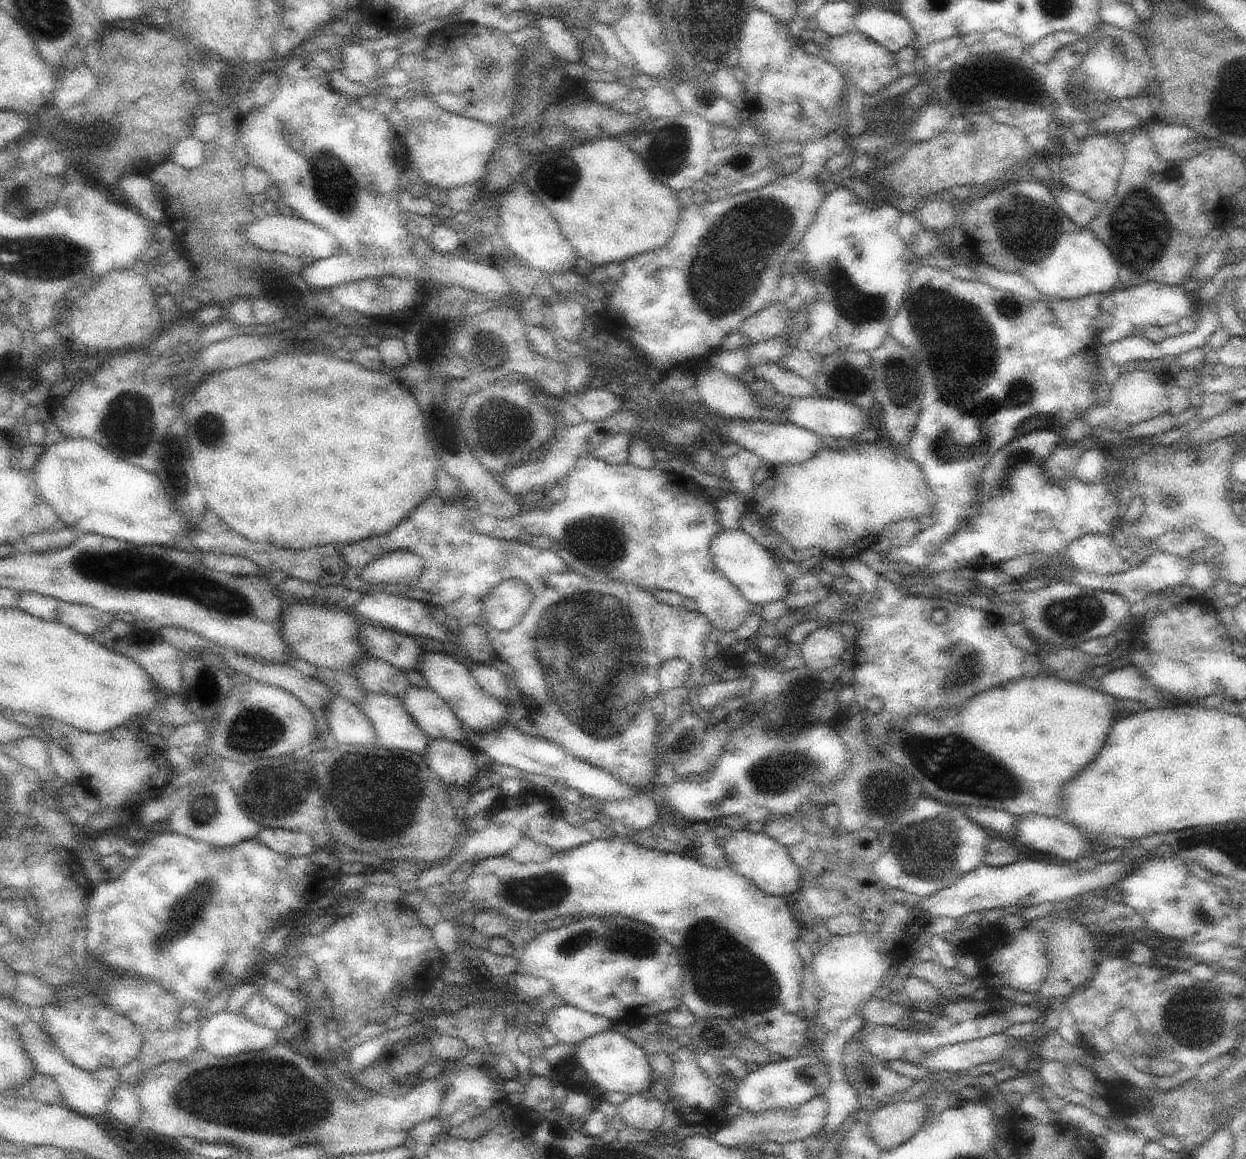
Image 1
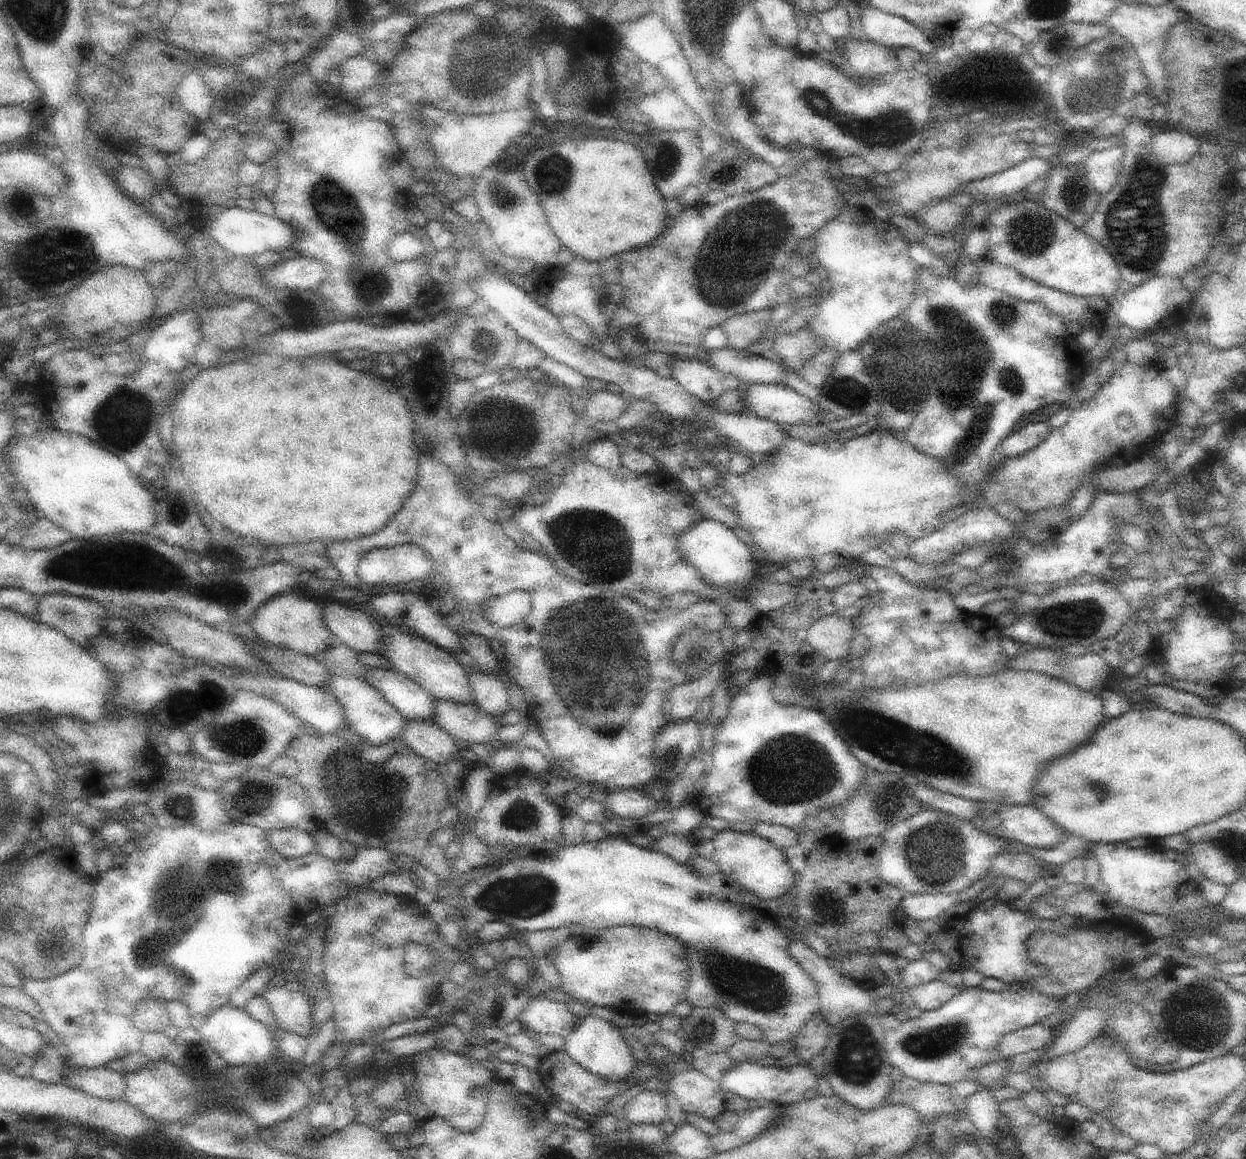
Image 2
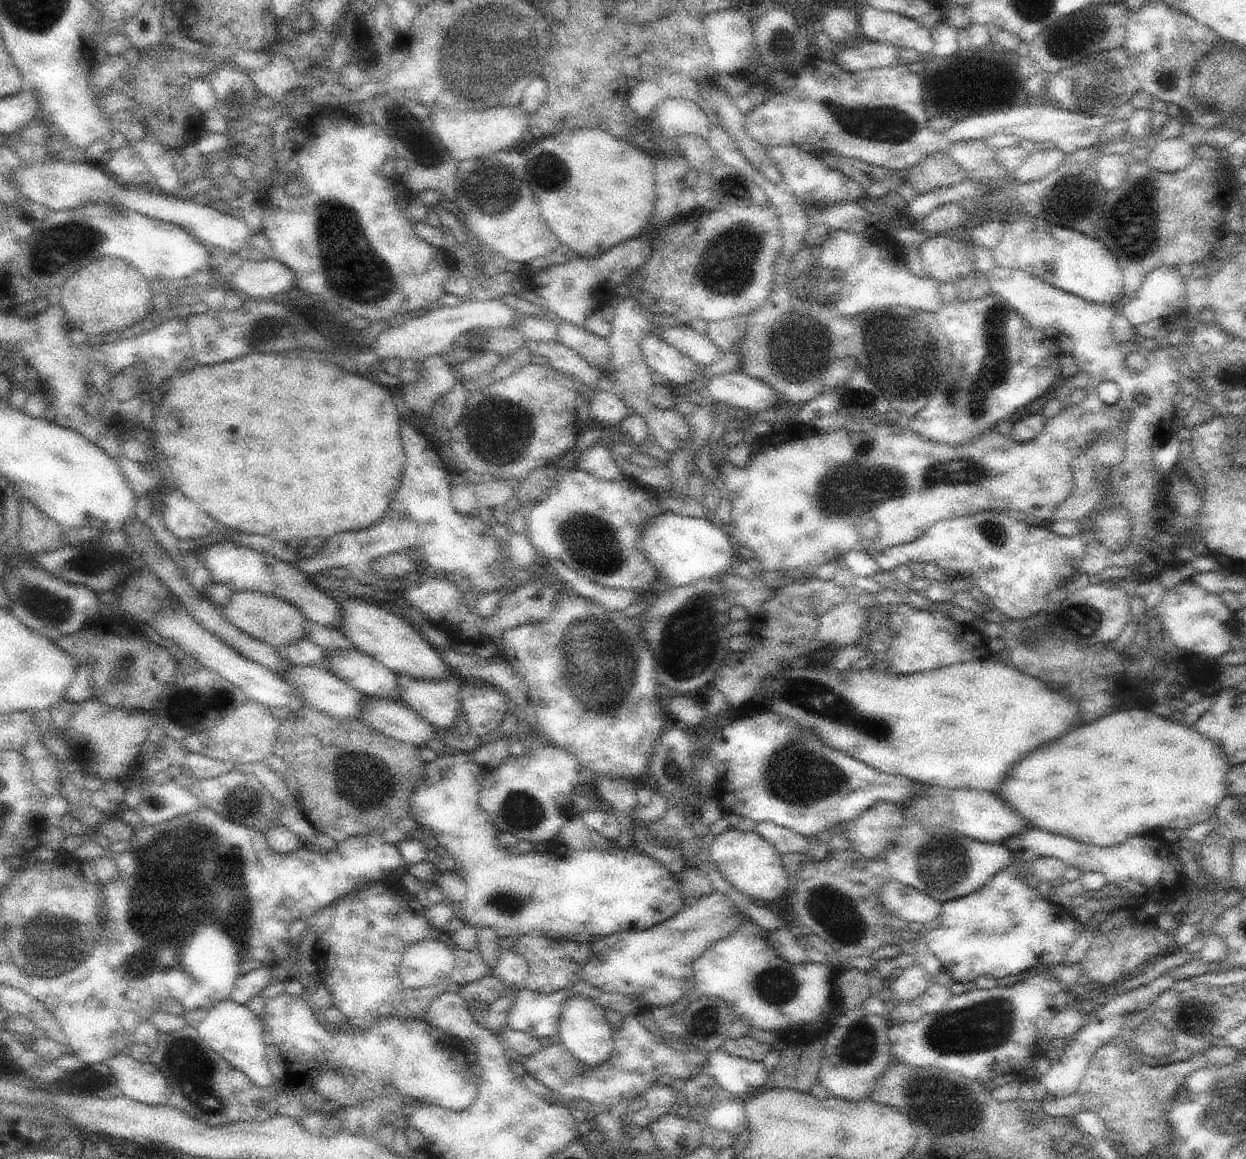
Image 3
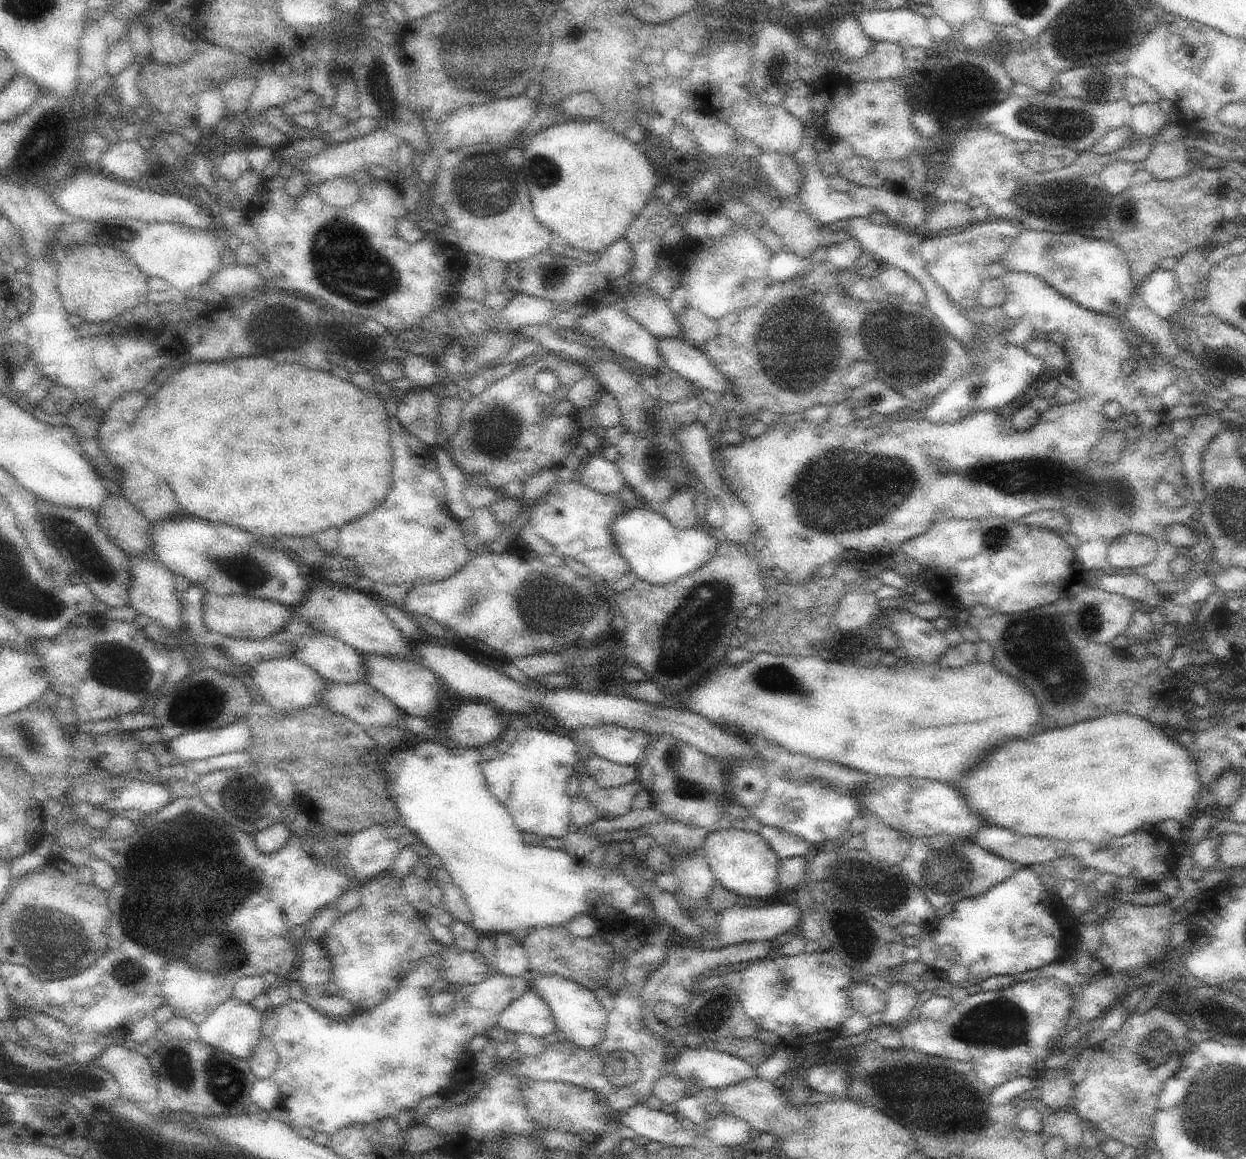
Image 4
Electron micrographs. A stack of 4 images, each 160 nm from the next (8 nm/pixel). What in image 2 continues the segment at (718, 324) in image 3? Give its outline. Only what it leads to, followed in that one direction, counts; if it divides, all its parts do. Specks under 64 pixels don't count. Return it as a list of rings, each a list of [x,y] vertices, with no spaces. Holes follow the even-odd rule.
[[[774,308],[761,311],[748,311],[726,319],[721,327],[727,334],[727,341],[733,349],[748,349],[760,338],[764,328],[771,320]]]

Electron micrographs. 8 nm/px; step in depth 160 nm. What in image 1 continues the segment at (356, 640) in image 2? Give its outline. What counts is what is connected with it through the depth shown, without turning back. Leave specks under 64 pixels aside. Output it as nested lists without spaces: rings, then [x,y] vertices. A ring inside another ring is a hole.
[[[356,615],[356,620],[359,641],[368,656],[389,662],[401,670],[416,671],[424,650],[415,638],[369,621],[365,616]]]

